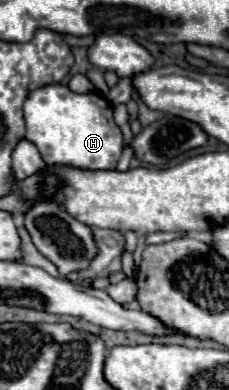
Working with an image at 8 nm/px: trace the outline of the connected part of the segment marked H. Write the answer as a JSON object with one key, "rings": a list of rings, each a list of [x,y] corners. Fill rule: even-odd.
{"rings":[[[47,85],[33,91],[25,105],[27,135],[47,165],[77,165],[77,169],[115,169],[123,135],[113,121],[113,107],[99,95],[73,93],[67,85]]]}

